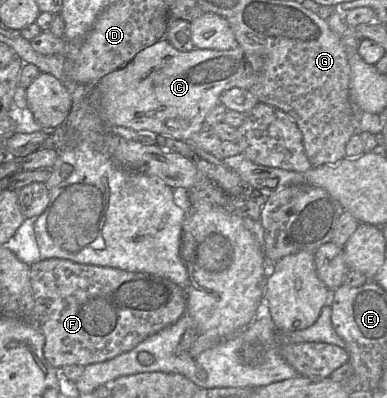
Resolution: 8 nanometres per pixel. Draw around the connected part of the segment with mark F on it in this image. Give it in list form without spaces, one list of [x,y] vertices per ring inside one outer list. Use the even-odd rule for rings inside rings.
[[[44,259],[30,266],[34,325],[45,337],[43,354],[56,369],[112,359],[174,324],[186,313],[186,290],[168,278],[117,268]]]

